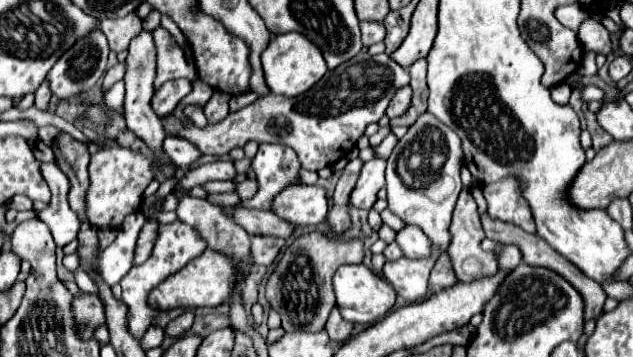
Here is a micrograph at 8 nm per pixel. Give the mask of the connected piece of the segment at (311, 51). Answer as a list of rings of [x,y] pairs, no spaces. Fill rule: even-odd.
[[[284,33],[272,37],[268,47],[262,51],[262,69],[264,69],[266,85],[270,87],[272,93],[284,97],[298,97],[306,93],[326,73],[326,61],[322,57],[322,51],[304,35]]]

